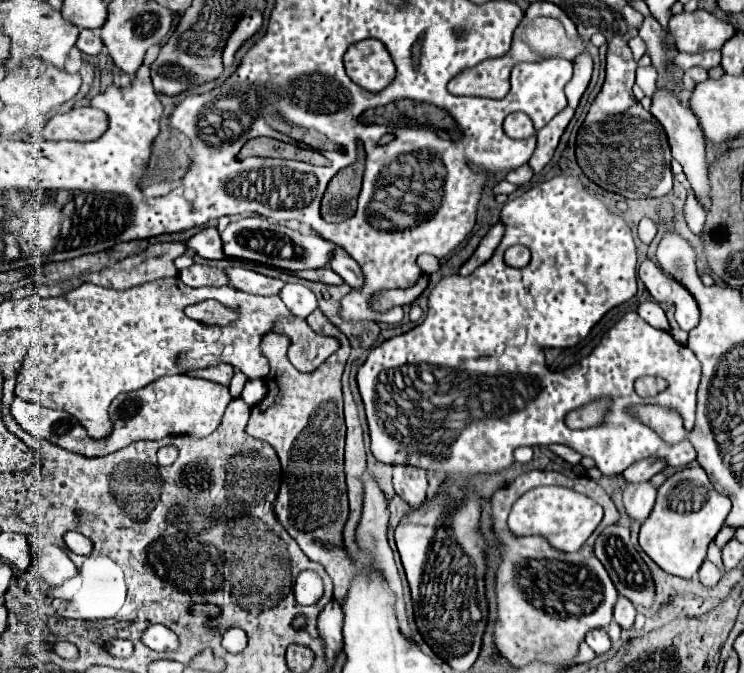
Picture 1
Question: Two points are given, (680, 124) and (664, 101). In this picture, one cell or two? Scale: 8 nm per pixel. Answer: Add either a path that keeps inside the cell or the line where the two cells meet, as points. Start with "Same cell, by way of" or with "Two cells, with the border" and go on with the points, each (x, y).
Same cell, by way of (671, 113)

